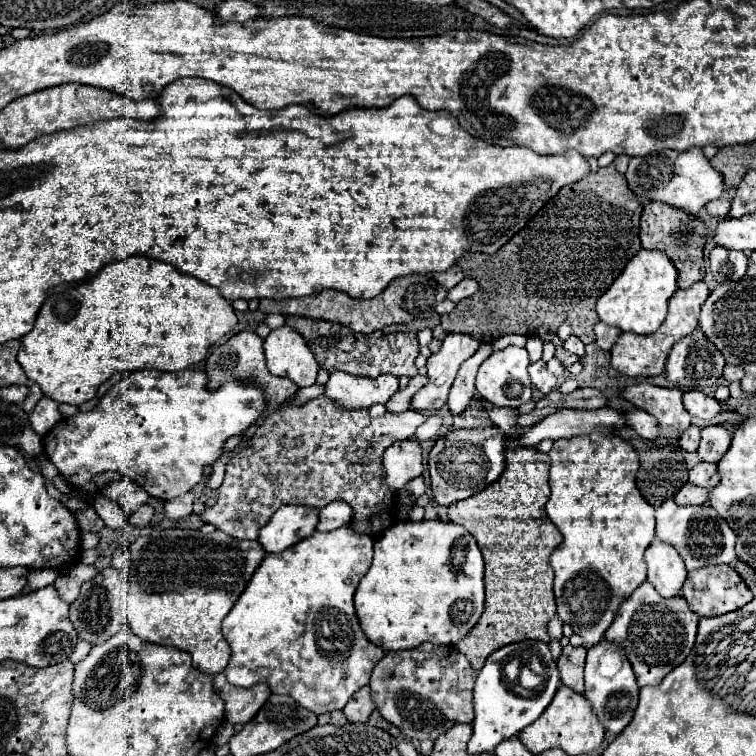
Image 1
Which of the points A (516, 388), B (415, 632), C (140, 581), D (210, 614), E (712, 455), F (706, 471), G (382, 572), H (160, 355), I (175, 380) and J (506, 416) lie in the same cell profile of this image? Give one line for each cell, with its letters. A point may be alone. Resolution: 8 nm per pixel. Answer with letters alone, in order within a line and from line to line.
A
B G
C D
E
F
H
I
J

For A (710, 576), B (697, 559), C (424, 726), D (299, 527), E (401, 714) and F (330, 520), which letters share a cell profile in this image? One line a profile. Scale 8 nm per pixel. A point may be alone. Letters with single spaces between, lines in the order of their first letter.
A
B
C E
D
F

